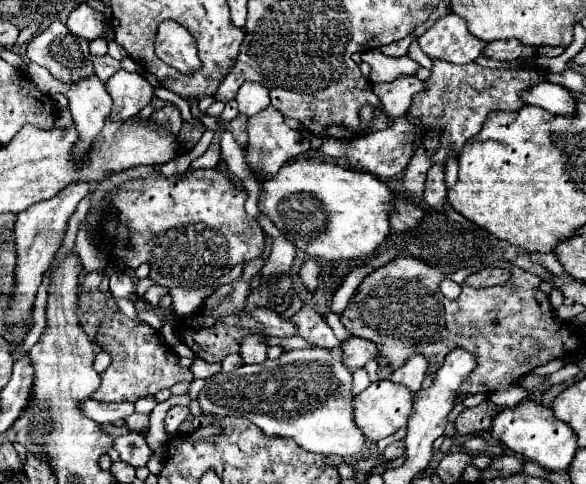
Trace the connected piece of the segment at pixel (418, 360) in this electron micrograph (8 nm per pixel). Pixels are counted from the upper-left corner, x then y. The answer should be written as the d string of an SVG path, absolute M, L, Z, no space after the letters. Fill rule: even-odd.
M414 354L412 358L406 360L406 364L402 368L392 372L390 380L396 384L402 384L402 386L408 386L408 390L412 390L412 392L418 392L426 370L428 370L426 358L422 354Z

